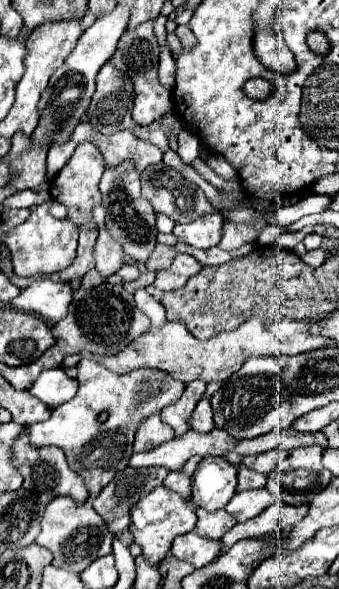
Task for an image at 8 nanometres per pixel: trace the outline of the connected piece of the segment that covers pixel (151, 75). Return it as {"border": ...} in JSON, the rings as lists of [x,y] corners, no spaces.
{"border":[[[148,20],[140,26],[136,26],[134,30],[124,32],[124,36],[120,38],[118,48],[112,56],[114,64],[134,82],[136,106],[132,110],[132,118],[140,126],[152,124],[154,120],[158,120],[164,112],[168,112],[172,108],[172,92],[166,90],[158,82],[158,56],[160,56],[160,44],[158,44],[156,34],[154,34],[154,20]]]}

